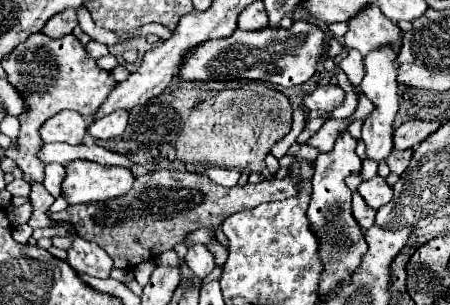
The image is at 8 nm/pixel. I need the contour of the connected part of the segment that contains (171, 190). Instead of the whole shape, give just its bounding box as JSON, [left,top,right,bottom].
[54,170,296,268]

